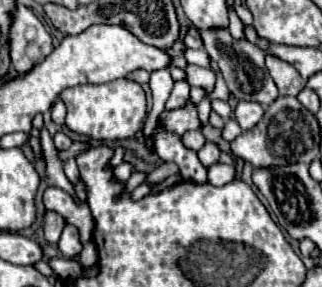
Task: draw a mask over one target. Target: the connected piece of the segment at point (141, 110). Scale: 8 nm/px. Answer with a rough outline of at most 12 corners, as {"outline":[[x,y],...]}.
{"outline":[[125,77],[63,91],[65,125],[89,139],[133,137],[145,93]]}

